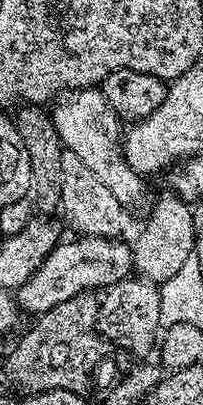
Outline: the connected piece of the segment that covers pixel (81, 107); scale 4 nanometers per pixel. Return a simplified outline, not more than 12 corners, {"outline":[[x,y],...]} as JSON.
{"outline":[[97,86],[51,108],[62,145],[132,206],[146,181],[123,124]]}

